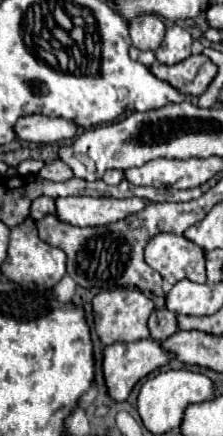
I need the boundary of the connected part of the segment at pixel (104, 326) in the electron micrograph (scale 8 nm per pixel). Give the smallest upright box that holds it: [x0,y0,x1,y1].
[93,289,153,345]

